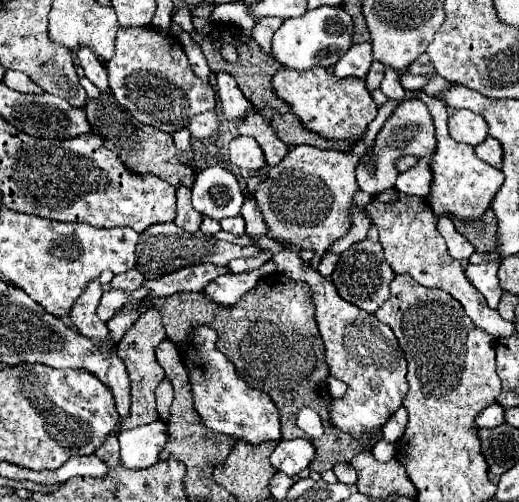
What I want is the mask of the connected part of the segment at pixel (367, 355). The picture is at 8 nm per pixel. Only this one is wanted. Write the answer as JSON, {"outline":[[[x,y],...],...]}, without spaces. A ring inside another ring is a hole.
{"outline":[[[273,240],[267,242],[257,242],[257,246],[267,248],[267,250],[277,250],[273,256],[277,258],[276,264],[278,272],[285,272],[285,276],[293,280],[305,280],[311,286],[313,292],[313,302],[315,302],[315,318],[321,330],[321,338],[325,344],[325,356],[327,364],[331,368],[331,376],[343,380],[349,390],[345,392],[343,398],[333,400],[331,408],[331,422],[355,436],[361,438],[365,436],[365,446],[373,448],[377,440],[381,440],[381,428],[401,408],[401,400],[407,394],[407,362],[403,356],[403,350],[397,344],[397,338],[393,330],[379,322],[373,314],[345,302],[339,294],[333,282],[323,278],[319,272],[311,272],[307,264],[299,258],[299,252],[289,248],[283,248],[281,244],[275,244]]]}

